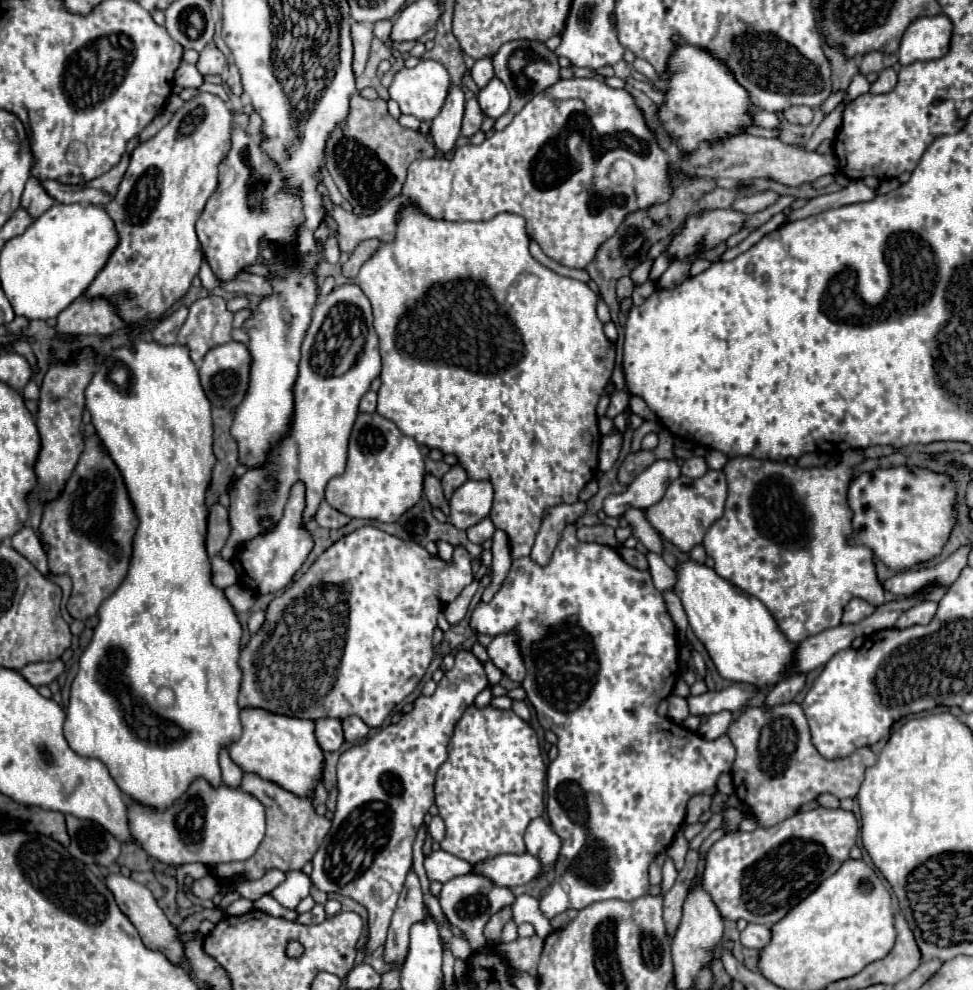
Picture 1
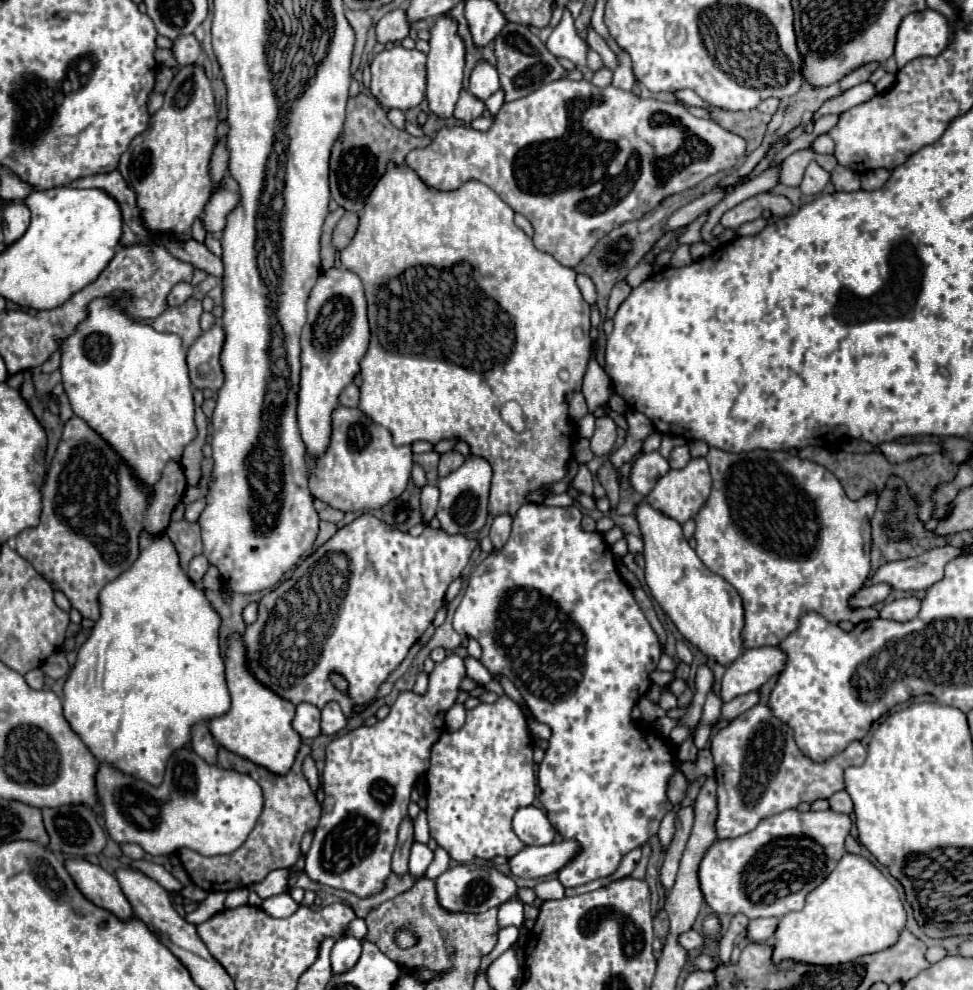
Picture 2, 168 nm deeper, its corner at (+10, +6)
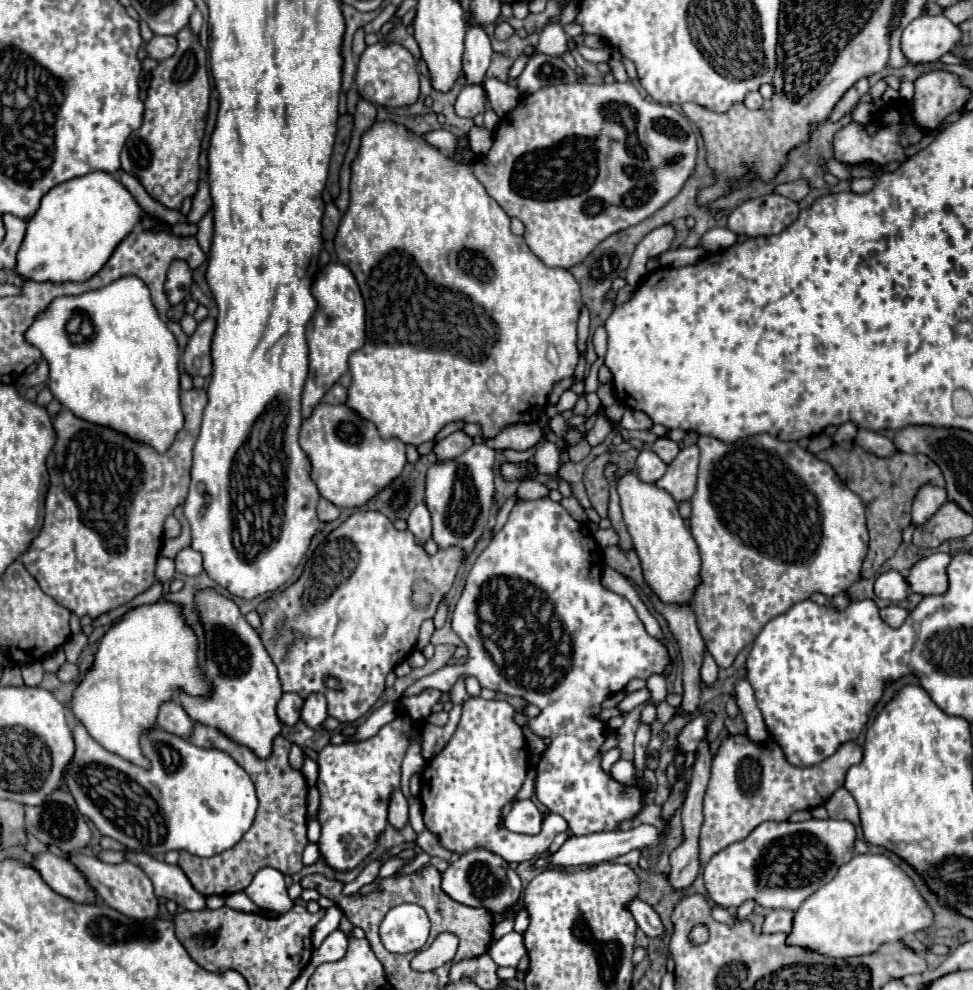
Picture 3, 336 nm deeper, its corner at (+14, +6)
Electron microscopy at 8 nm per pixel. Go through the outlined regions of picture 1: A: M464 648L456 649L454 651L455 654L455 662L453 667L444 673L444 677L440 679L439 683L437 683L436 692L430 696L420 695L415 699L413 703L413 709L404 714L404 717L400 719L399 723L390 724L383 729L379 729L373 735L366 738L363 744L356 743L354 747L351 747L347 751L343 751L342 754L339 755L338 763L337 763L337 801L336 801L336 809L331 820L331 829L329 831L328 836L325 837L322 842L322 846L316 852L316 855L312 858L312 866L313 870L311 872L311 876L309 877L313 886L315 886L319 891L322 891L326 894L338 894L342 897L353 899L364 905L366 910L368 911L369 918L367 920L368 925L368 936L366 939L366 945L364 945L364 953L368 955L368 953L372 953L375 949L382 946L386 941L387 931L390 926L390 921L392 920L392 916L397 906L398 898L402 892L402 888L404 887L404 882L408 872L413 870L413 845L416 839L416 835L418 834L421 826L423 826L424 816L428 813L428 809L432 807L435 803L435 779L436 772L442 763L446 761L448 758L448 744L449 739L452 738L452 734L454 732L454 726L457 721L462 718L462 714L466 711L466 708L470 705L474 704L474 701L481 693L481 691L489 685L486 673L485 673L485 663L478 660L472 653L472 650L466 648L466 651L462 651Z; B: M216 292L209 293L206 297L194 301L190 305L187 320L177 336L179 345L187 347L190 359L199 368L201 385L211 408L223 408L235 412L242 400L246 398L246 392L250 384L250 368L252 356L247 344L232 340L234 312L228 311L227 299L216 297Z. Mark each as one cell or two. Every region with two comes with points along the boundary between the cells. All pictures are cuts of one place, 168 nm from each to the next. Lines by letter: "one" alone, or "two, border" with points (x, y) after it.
A: one
B: two, border (233, 340), (214, 346), (203, 357), (199, 367)

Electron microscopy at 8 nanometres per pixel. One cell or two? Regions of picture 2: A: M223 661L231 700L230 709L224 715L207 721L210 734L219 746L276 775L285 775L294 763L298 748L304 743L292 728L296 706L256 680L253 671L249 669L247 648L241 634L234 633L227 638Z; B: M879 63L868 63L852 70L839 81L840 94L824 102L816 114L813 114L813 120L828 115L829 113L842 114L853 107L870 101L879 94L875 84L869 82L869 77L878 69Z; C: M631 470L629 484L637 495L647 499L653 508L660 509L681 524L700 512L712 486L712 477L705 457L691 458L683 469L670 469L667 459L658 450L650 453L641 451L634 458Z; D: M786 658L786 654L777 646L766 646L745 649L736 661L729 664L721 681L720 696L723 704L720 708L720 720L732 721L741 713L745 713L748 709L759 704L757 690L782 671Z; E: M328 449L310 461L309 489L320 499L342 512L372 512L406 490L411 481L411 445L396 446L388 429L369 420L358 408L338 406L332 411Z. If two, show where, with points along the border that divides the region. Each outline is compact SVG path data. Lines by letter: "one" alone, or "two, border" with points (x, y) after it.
A: one
B: two, border (868, 82), (864, 81), (855, 84), (840, 94)
C: two, border (669, 468), (655, 483), (645, 497)
D: two, border (756, 692), (746, 692), (723, 702)
E: one

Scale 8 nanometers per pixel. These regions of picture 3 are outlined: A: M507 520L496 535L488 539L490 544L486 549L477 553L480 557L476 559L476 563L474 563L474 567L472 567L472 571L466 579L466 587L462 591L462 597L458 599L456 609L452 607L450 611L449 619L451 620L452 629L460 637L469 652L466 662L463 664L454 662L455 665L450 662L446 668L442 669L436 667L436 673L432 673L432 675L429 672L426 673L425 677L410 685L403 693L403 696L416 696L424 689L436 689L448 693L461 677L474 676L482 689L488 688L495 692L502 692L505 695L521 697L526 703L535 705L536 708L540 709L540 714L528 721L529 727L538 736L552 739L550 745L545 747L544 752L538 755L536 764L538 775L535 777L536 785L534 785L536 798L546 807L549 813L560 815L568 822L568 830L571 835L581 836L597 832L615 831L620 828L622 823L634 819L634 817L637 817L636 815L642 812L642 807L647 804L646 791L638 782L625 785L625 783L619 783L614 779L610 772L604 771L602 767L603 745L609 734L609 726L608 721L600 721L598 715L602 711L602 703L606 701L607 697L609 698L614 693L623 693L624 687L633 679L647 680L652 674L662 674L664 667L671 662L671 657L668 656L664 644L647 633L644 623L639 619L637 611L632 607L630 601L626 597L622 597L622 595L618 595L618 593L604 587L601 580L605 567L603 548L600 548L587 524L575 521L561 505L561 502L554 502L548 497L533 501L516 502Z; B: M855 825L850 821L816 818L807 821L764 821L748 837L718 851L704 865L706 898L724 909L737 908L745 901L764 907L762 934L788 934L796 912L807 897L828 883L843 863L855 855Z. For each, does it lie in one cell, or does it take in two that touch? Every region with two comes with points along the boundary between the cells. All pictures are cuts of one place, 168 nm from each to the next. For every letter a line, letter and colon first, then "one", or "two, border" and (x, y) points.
A: one
B: two, border (765, 911), (774, 908), (785, 908), (792, 912)

